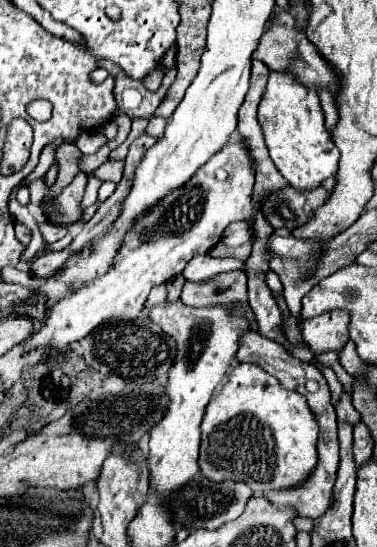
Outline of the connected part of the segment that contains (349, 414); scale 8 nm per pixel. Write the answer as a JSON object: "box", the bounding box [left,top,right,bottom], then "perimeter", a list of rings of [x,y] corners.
{"box":[335,391,359,423],"perimeter":[[[347,391],[341,393],[337,405],[335,405],[335,411],[337,411],[337,417],[339,421],[349,421],[349,423],[357,423],[359,421],[359,413],[355,411],[355,407],[351,405],[351,395]]]}

